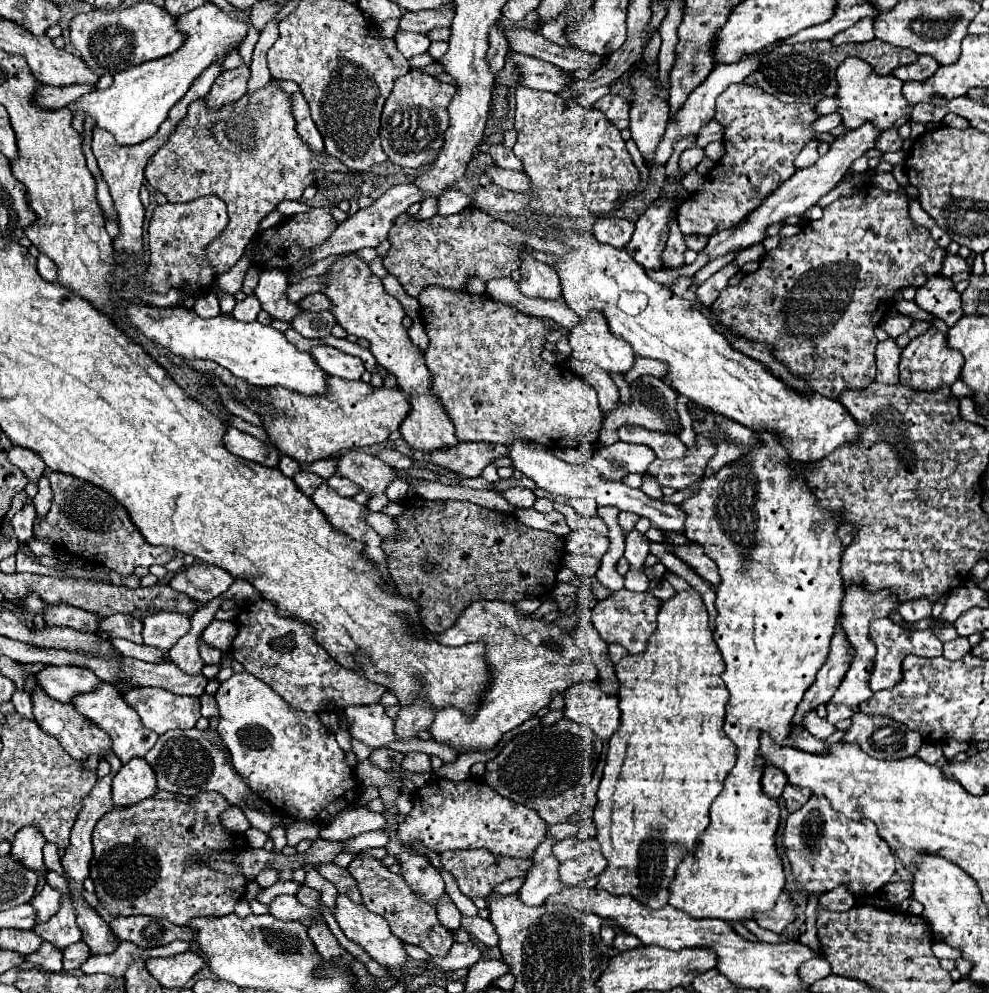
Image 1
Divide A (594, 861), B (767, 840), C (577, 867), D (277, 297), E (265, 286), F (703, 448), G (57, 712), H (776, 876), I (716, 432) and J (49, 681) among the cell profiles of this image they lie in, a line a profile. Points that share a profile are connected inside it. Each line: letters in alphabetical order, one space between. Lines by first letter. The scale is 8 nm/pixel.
A C
B H
D E
F
G
I
J

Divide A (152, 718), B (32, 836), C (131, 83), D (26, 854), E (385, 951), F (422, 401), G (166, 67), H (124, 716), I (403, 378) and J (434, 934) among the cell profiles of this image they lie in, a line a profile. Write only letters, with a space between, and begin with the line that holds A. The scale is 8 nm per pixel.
A
B D
C G
E
F I
H
J

